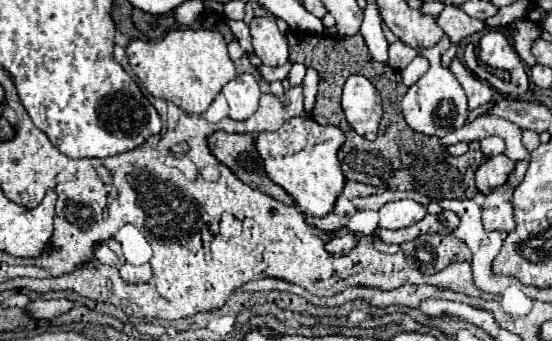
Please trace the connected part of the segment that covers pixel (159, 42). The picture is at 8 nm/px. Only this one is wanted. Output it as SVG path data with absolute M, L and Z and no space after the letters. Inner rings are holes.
M207 29L169 31L163 39L155 39L155 41L133 39L127 45L127 55L129 55L129 65L131 65L133 73L137 75L137 79L143 83L143 87L153 97L171 101L171 103L175 103L177 107L181 107L189 115L205 113L207 107L211 105L211 101L221 93L221 87L237 75L235 73L235 65L233 65L229 53L227 53L227 43L225 43L223 35L217 33L217 31L207 31Z

